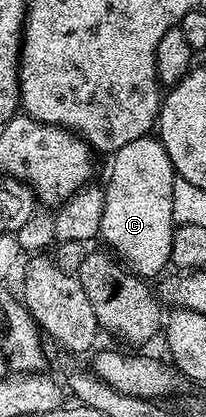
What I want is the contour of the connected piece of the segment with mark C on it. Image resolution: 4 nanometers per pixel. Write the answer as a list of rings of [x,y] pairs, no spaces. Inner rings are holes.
[[[146,136],[116,150],[109,162],[99,237],[132,273],[151,278],[168,268],[172,258],[176,227],[173,216],[176,173],[172,161],[157,137]]]

